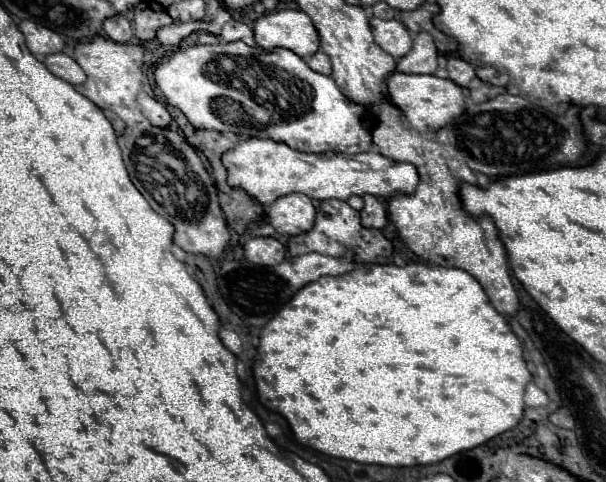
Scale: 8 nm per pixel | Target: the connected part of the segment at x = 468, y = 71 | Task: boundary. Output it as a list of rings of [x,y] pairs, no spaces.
[[[450,57],[448,59],[448,73],[450,73],[450,79],[462,87],[466,87],[476,77],[474,67],[468,61],[464,61],[462,57]]]

